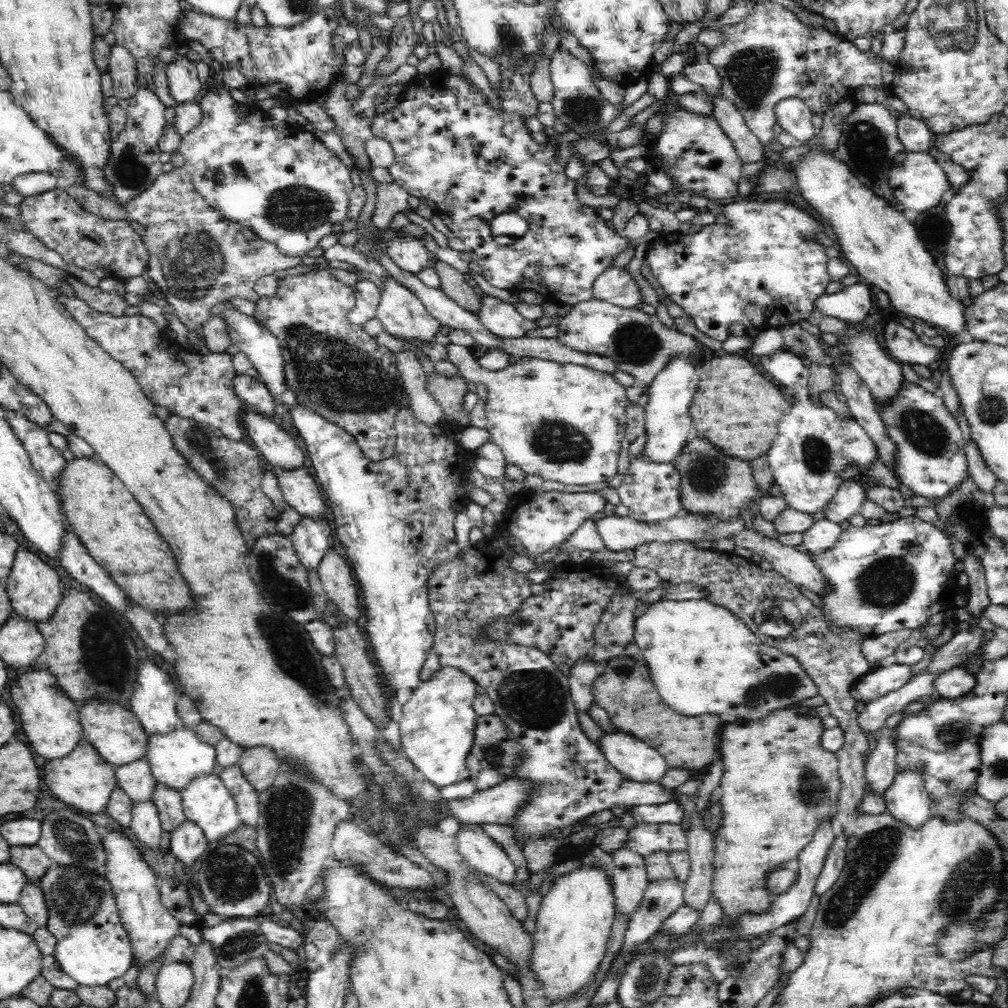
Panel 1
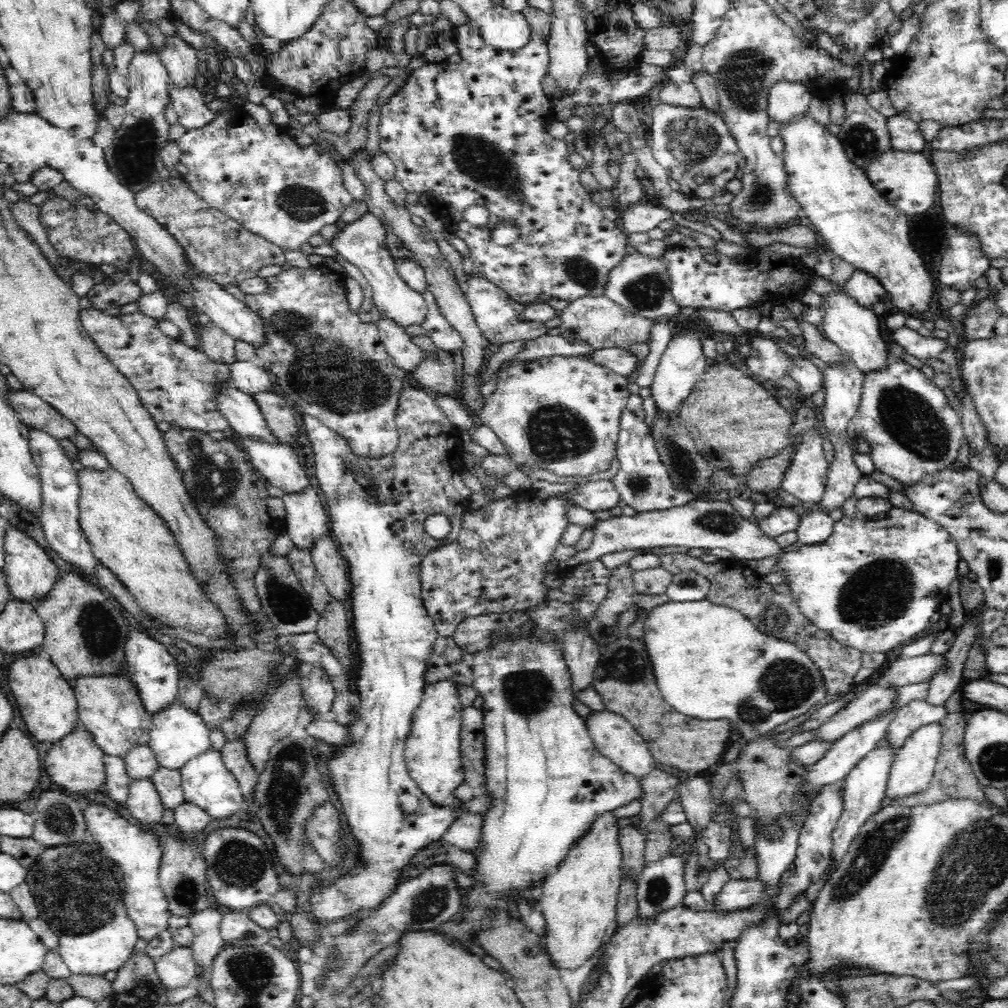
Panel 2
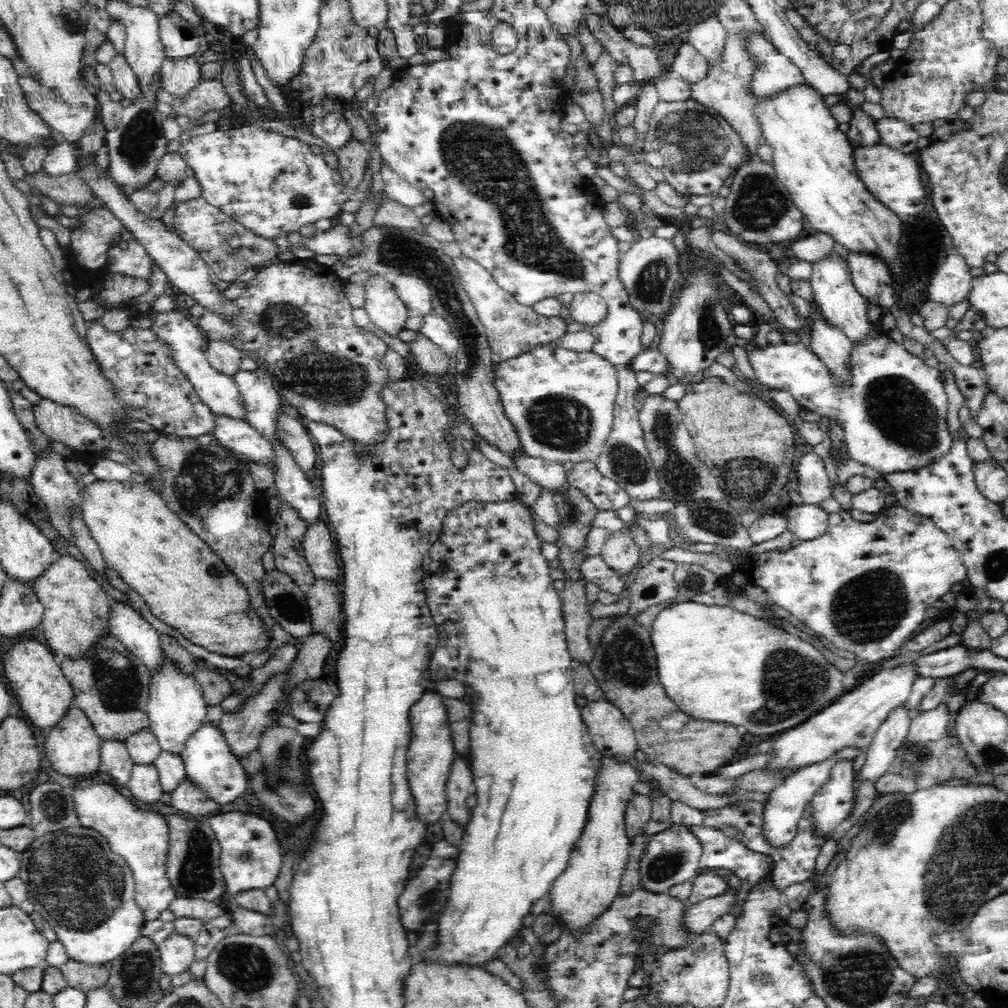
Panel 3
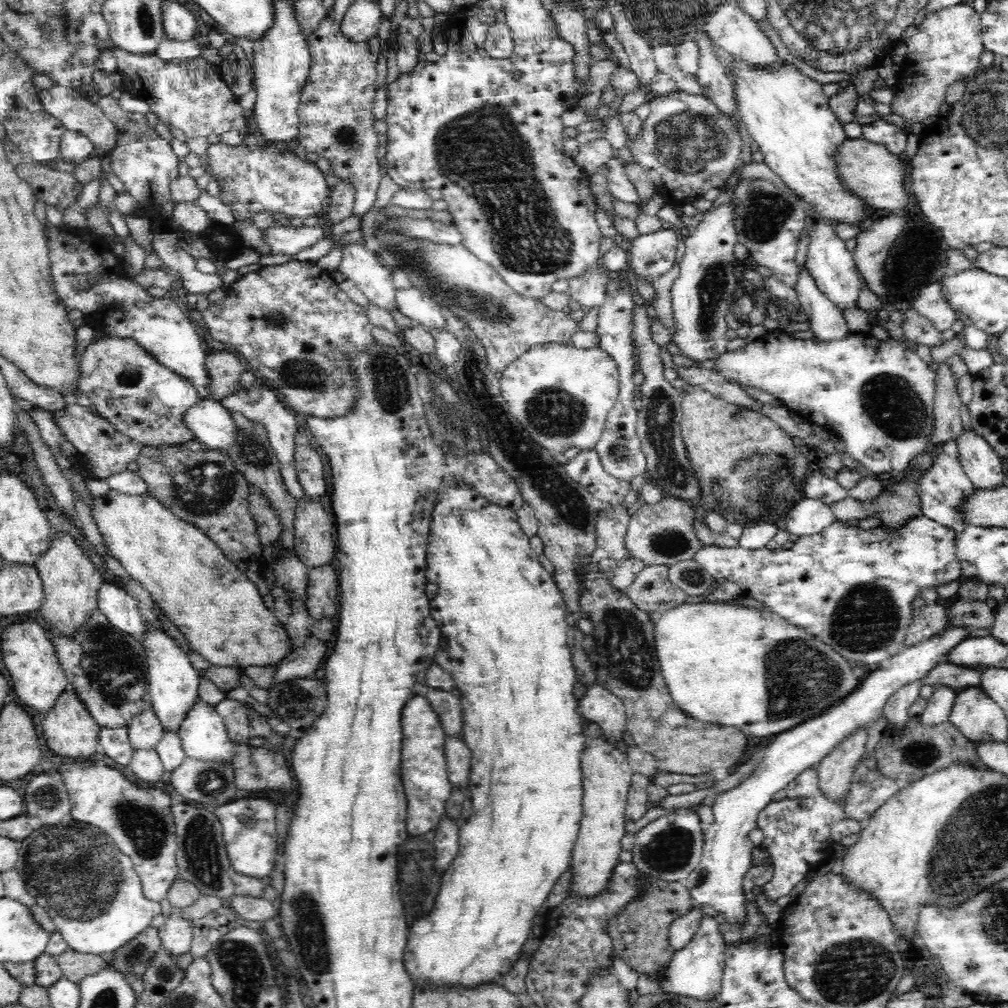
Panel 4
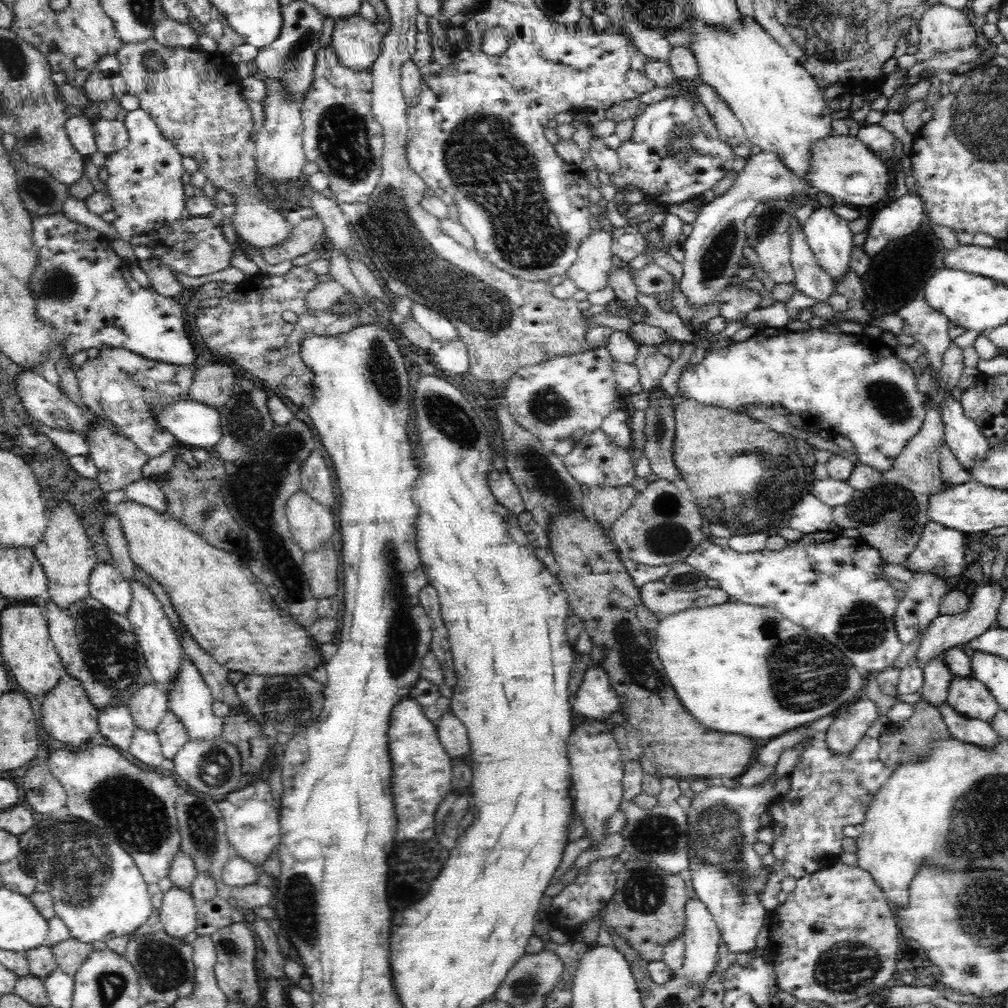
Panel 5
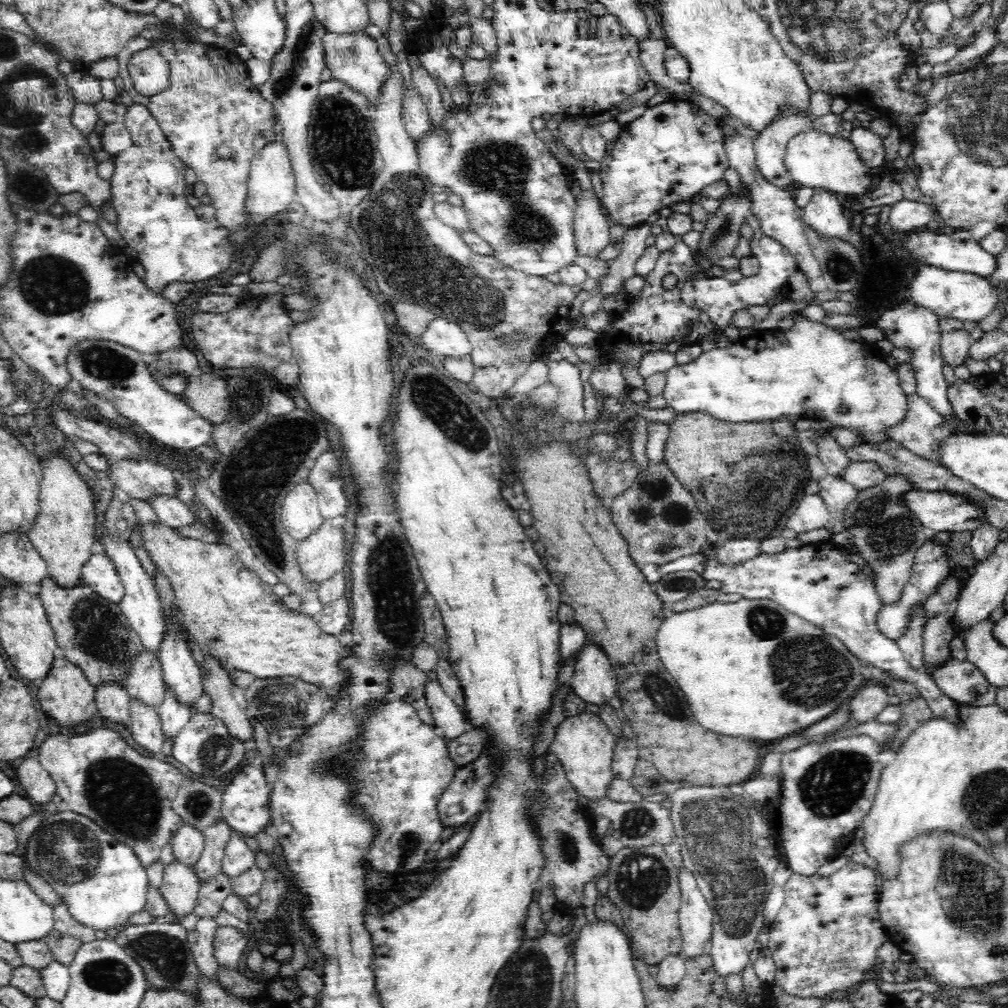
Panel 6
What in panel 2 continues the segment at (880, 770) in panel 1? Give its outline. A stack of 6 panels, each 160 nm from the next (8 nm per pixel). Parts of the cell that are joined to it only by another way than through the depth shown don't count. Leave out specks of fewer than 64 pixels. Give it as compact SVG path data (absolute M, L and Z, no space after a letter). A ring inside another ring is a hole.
M914 700L898 711L885 735L890 737L889 746L892 746L894 755L915 731L928 724L941 723L947 716L946 707L929 706L920 700Z

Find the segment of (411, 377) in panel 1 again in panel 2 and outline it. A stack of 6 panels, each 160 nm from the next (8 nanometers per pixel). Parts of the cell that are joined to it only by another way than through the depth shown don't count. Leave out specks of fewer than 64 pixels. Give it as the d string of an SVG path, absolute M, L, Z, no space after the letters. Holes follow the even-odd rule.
M384 314L381 317L376 323L380 340L384 343L386 352L394 359L394 364L410 377L412 370L422 362L424 351L412 342L412 337L404 327L384 317Z

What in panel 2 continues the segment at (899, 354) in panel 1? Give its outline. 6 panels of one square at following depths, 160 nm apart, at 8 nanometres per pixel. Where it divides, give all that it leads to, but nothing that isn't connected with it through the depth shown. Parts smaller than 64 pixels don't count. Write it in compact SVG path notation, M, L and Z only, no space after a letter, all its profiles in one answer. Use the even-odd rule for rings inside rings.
M902 326L891 332L890 337L898 346L902 346L903 350L908 354L912 354L923 364L928 362L928 358L936 358L942 350L952 344L946 342L945 339L936 339L936 337L925 337L918 331Z

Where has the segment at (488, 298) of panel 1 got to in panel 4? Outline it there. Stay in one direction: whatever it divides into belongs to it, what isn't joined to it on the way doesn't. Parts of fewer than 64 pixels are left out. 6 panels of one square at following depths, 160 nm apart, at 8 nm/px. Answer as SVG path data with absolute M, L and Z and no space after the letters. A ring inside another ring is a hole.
M380 226L374 232L376 252L424 252L424 270L432 280L442 280L440 292L446 298L446 308L474 332L475 340L482 343L483 356L492 371L504 372L506 367L528 352L533 346L548 343L570 344L571 336L580 331L578 323L568 316L567 311L552 311L546 307L543 298L524 298L512 290L497 270L479 260L467 249L458 246L431 242L412 242L402 232L387 232ZM396 234L396 236L394 236ZM440 244L440 246L438 246Z

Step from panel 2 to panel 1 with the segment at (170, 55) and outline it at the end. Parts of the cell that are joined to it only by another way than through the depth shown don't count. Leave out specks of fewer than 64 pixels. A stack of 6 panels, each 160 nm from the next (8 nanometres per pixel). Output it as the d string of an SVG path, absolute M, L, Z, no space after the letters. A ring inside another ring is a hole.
M184 56L169 63L165 68L170 96L180 102L192 102L204 84L200 83L196 72L196 63Z

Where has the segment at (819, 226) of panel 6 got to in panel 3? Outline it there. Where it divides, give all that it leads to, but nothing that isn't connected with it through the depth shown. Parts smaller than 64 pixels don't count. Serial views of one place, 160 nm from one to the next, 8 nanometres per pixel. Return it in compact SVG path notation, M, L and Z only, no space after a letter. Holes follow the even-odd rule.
M836 253L826 259L812 262L812 274L809 278L811 282L818 311L826 323L837 326L850 343L858 342L866 334L873 331L873 324L868 320L868 310L870 304L853 285L851 272L847 265L847 260L842 260Z

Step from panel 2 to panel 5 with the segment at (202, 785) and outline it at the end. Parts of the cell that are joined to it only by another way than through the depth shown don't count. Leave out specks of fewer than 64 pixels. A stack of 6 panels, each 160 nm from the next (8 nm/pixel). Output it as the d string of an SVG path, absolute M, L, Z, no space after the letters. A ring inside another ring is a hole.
M184 656L180 663L179 674L172 680L171 694L169 698L169 710L173 712L188 732L189 740L218 740L223 738L223 720L215 716L212 704L215 699L211 696L211 689L206 685L198 668L191 662L188 656Z

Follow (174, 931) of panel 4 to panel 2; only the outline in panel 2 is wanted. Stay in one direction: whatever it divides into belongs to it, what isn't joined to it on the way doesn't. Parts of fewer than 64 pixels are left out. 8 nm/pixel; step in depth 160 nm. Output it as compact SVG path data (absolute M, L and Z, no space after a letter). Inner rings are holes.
M177 947L156 959L155 971L161 985L167 990L176 990L188 986L197 974L197 963L193 959L193 950L188 947Z

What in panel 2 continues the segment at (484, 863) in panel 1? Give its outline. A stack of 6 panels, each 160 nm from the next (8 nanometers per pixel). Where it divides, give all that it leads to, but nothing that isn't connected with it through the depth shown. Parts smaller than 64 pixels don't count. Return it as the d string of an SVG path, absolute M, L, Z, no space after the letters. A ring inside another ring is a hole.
M460 812L460 816L450 824L441 840L473 855L478 847L480 834L482 834L482 815Z

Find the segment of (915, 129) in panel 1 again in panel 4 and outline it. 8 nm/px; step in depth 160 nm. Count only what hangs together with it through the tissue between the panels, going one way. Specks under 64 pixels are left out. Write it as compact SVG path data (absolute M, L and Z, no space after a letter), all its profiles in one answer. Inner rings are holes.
M884 119L863 125L863 138L884 145L892 154L903 156L908 134Z

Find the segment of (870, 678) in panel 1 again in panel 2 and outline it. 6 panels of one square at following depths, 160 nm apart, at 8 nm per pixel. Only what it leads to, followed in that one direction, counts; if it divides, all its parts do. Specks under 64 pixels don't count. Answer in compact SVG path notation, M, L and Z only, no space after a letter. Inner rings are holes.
M926 654L918 655L915 658L903 660L899 658L888 664L883 674L888 680L888 687L900 689L907 685L928 682L938 674L946 664L946 654Z

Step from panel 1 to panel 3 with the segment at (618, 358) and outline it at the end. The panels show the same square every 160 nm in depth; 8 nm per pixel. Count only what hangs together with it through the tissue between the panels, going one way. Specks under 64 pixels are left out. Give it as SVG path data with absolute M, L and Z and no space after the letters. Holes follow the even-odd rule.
M578 292L566 307L566 312L578 324L584 324L586 331L605 324L608 314L607 302L595 292Z

